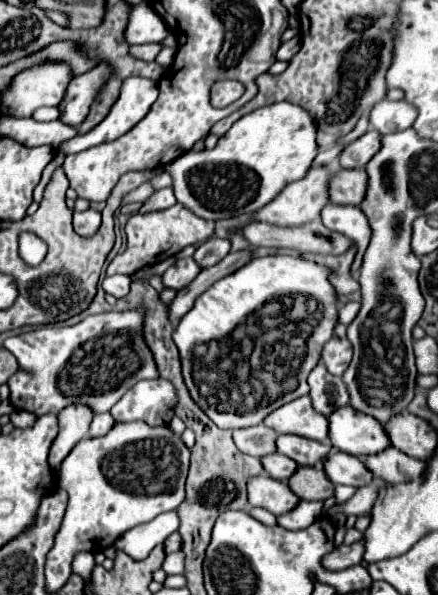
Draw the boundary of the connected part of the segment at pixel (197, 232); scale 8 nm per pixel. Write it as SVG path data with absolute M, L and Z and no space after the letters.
M174 204L172 208L166 208L166 210L160 210L160 212L132 214L130 220L128 220L128 226L126 226L126 234L128 234L126 252L116 256L110 262L108 276L112 276L112 274L132 276L142 266L162 262L168 256L178 254L182 248L186 248L190 244L198 244L198 242L204 242L204 240L212 238L214 236L214 222L198 218L196 214L186 210L182 204Z

